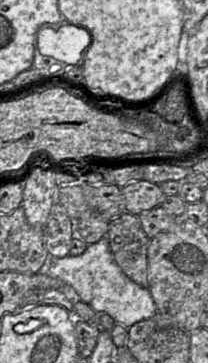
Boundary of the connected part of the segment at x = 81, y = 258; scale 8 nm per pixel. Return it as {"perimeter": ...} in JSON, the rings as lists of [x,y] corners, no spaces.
{"perimeter":[[[107,235],[98,242],[88,245],[79,256],[48,257],[38,273],[46,274],[70,285],[80,299],[93,310],[97,313],[108,314],[116,324],[121,324],[125,328],[150,319],[157,313],[157,307],[149,289],[129,279],[114,261]]]}

